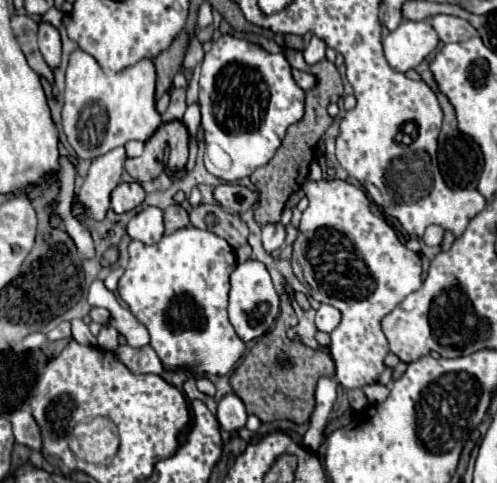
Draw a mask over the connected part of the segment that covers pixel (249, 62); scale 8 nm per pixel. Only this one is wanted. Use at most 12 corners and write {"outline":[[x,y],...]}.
{"outline":[[221,35],[199,79],[205,167],[265,165],[305,91],[283,53]]}

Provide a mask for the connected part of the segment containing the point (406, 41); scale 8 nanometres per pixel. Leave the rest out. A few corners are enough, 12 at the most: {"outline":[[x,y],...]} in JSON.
{"outline":[[401,21],[383,39],[401,73],[419,65],[439,37],[429,21]]}

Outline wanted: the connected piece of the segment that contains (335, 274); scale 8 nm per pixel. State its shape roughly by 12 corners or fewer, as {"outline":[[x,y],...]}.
{"outline":[[307,181],[293,259],[341,311],[315,387],[317,451],[337,385],[377,383],[381,319],[421,259],[347,181]]}

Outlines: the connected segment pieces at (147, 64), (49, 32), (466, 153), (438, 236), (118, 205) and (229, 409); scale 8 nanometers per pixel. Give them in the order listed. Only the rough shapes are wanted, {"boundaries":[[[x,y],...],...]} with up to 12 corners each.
{"boundaries":[[[75,49],[63,131],[95,159],[161,125],[155,65],[107,73]],[[39,23],[39,51],[51,69],[61,63],[59,31]],[[447,97],[443,109],[439,169],[451,189],[477,189],[479,147],[455,125]],[[429,225],[423,241],[427,245],[441,245],[443,227]],[[121,183],[111,195],[115,213],[127,213],[145,201],[139,183]],[[235,393],[217,403],[219,425],[229,433],[243,427],[247,411]]]}

